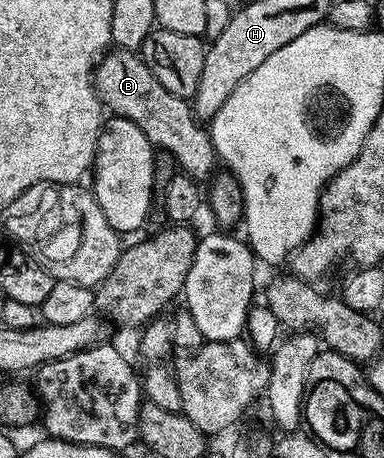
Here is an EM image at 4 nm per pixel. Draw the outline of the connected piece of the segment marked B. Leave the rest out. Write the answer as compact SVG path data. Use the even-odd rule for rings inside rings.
M126 48L109 51L96 65L94 79L101 105L111 115L134 122L153 146L171 154L175 167L183 175L204 182L217 171L218 157L209 129L196 119L191 103L170 94L170 90L154 78L146 62L135 51Z

